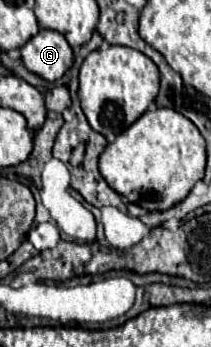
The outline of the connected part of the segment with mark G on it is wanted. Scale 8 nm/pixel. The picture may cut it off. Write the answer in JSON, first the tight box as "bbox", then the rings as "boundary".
{"bbox":[21,29,73,81],"boundary":[[[41,29],[21,47],[21,59],[31,73],[47,81],[57,81],[71,69],[73,51],[61,33]]]}

